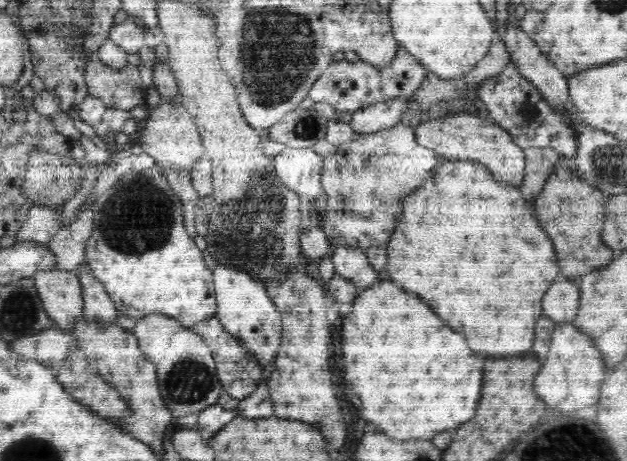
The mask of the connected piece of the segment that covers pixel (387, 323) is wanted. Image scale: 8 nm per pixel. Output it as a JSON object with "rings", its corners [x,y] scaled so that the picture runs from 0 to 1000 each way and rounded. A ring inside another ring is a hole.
{"rings":[[[608,612],[608,616],[598,616],[595,625],[576,631],[571,636],[563,659],[550,672],[557,677],[563,672],[550,694],[547,694],[547,681],[541,688],[539,696],[547,703],[547,807],[550,807],[550,829],[557,833],[560,850],[573,859],[573,868],[579,872],[579,894],[576,898],[585,915],[592,920],[601,920],[617,946],[620,954],[691,954],[694,941],[707,937],[707,933],[719,933],[719,928],[732,928],[738,915],[748,915],[754,902],[758,902],[758,889],[761,889],[761,876],[764,876],[764,863],[767,863],[767,837],[770,837],[770,785],[774,777],[767,772],[758,772],[748,755],[745,755],[745,738],[716,716],[710,707],[710,698],[671,651],[671,646],[662,646],[659,638],[649,638],[643,633],[636,620],[630,620],[630,612]]]}

